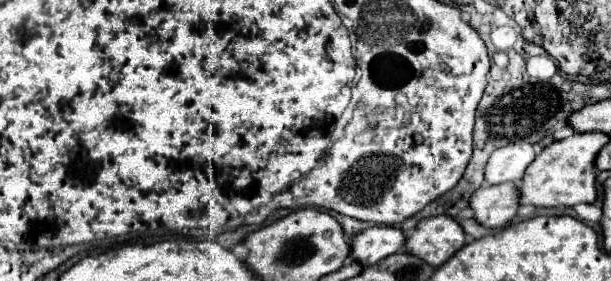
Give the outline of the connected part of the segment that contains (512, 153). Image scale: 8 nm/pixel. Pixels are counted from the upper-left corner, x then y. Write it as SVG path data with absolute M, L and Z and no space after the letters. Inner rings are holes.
M513 142L505 148L499 148L489 158L485 168L485 180L489 184L519 182L525 174L525 168L535 160L535 150L527 142Z

